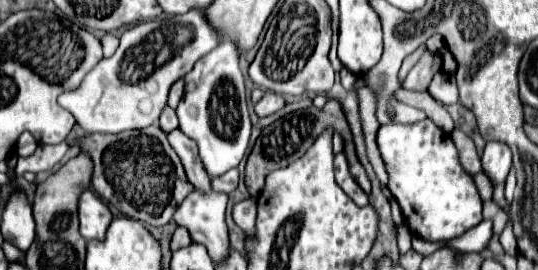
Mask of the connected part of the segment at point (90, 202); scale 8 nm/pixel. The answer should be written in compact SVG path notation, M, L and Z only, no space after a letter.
M85 190L79 198L79 222L81 236L89 240L105 240L105 232L113 222L109 204L103 202L95 192Z

